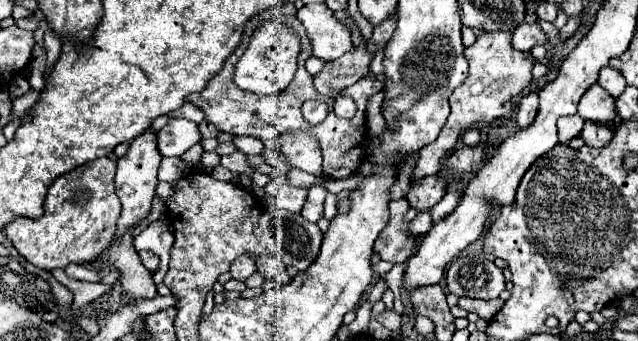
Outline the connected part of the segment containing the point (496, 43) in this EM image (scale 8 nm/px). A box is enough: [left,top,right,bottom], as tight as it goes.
[412,31,536,179]

